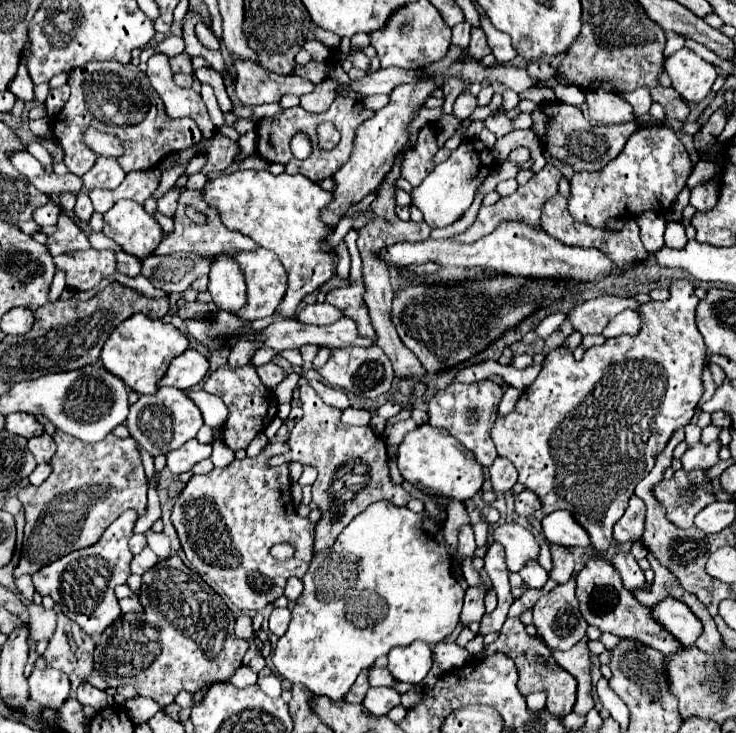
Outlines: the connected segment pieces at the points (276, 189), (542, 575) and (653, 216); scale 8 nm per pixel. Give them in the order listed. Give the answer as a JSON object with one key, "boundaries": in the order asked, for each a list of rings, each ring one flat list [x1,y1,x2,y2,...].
{"boundaries":[[[237,170,207,180,203,186,203,200,219,212,221,222,229,230,251,236,259,246,275,252,281,260,289,282,275,314,293,318,301,300,333,278,335,254,321,250,321,244,331,234,321,222,321,208,331,202,331,192,325,192,319,184,305,176,273,176,269,170]],[[539,562,535,564,527,564,527,568,523,568,523,572,519,572,523,582,529,586,529,588,543,588,545,582,547,582,547,572,539,566]],[[641,212,637,216,637,224,641,230,643,246,649,252,655,252,663,246,663,232,665,232,665,218,657,212]]]}

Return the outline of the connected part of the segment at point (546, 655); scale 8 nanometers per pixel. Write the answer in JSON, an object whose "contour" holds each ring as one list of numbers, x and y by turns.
{"contour":[[507,618,499,638,485,646,485,652,481,656,489,656,491,652,507,652,507,656,511,656,519,668,519,690,523,692,523,696,529,696,531,692,537,690,545,690,547,692,547,710,551,710,551,714,555,716,567,716,573,706,575,706,575,692,577,692,577,680,565,672,551,656,549,648,539,640,533,638,525,632,525,626,519,618]]}

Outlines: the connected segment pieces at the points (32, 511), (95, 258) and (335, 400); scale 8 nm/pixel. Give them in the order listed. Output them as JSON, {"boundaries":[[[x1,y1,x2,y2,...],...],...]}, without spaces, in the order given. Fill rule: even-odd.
{"boundaries":[[[55,430,53,440,57,452,51,458,53,474,41,486,25,486,17,492,25,508,25,542,21,562,15,568,15,578,35,574,39,568,55,562,73,550,87,548,99,542,105,528,125,510,145,514,147,488,141,454,133,438,117,438,107,434,97,444,87,444,75,436]],[[77,250,53,258,55,268,65,272,69,290,91,290,101,278,115,274,115,254,111,250]],[[309,380,309,384,315,388,315,392,323,398,325,404,335,406,339,410,345,410,345,408,351,406,351,402,349,402,349,398,347,398,347,394,343,390,333,388,333,386,327,386,327,384,319,382,319,380]]]}

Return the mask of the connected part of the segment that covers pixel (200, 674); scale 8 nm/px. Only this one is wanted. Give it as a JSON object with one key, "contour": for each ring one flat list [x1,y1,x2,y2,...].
{"contour":[[179,556,159,560,141,578,139,602,143,610,119,616,97,642,99,660,93,668,105,678,107,686,131,684,141,696,167,706,181,690,197,692,207,682,233,676,249,642,235,636,235,620,223,598,199,574,189,570]]}

